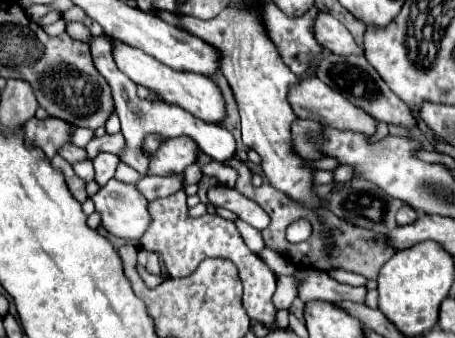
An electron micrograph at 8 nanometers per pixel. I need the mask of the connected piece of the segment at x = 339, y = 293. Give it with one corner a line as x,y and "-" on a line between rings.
298,271
296,277
302,281
300,283
300,293
298,297
302,301
308,299
326,299
326,301
352,301
352,303
364,303
366,299
366,287
352,287
352,285
342,285
334,281
328,273
324,271

